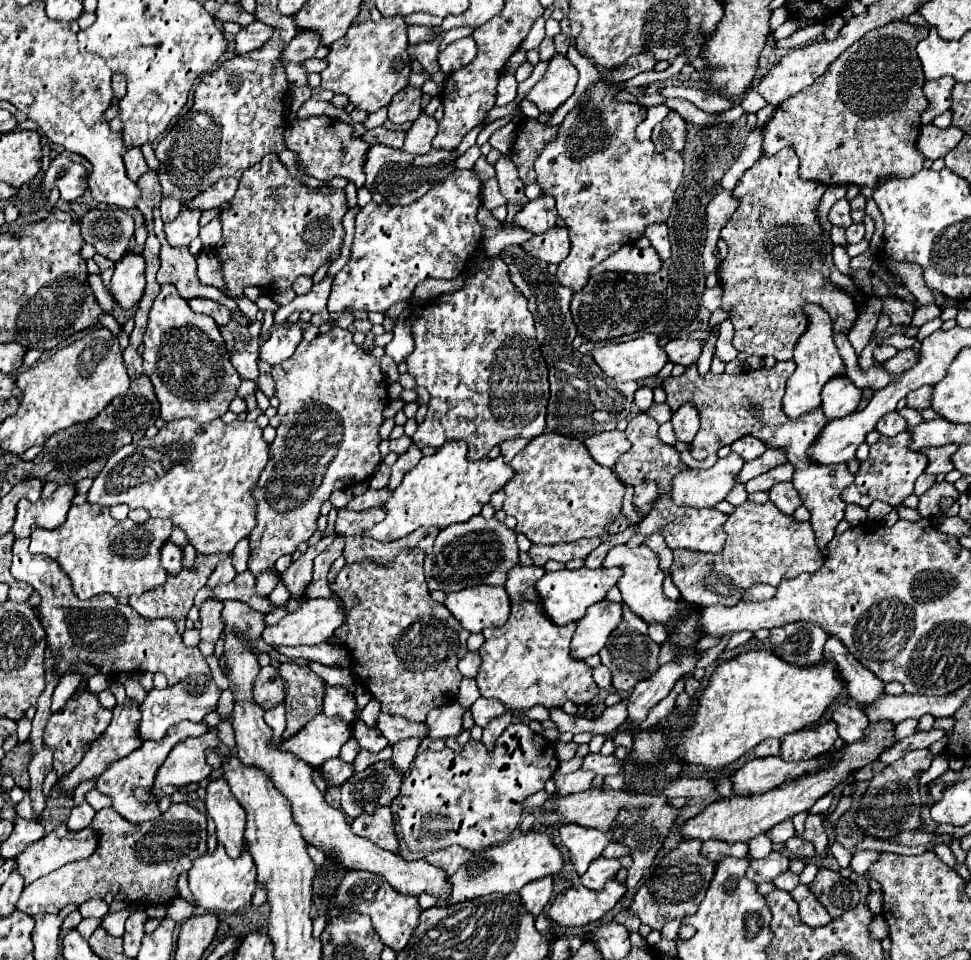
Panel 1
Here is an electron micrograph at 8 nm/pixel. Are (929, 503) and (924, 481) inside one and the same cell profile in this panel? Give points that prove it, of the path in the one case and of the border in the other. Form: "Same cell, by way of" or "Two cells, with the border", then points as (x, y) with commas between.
Two cells, with the border (919, 497), (921, 497), (921, 495), (924, 495), (936, 483)

